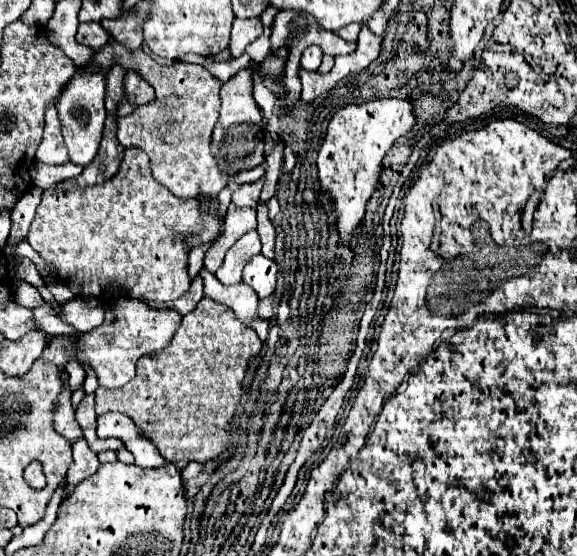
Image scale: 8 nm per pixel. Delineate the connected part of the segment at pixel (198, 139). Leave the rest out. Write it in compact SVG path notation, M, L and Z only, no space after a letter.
M108 42L82 70L110 72L114 64L120 64L126 72L138 72L154 88L154 100L148 106L138 106L132 114L117 121L116 138L124 148L142 148L152 162L154 178L166 186L178 198L198 198L200 194L216 196L230 180L218 166L218 160L210 152L212 132L220 114L220 86L206 68L196 64L174 62L162 66L152 60L142 48L128 50L120 42Z

